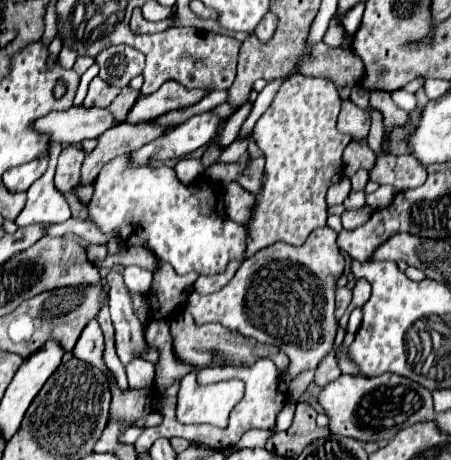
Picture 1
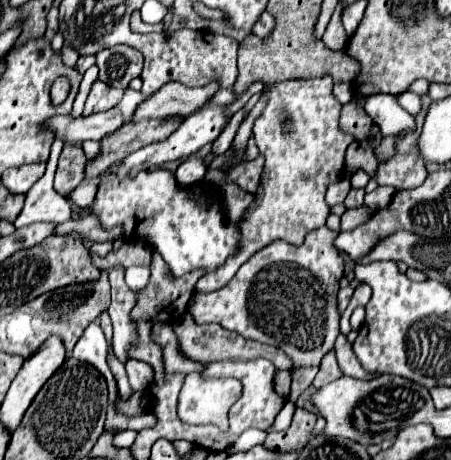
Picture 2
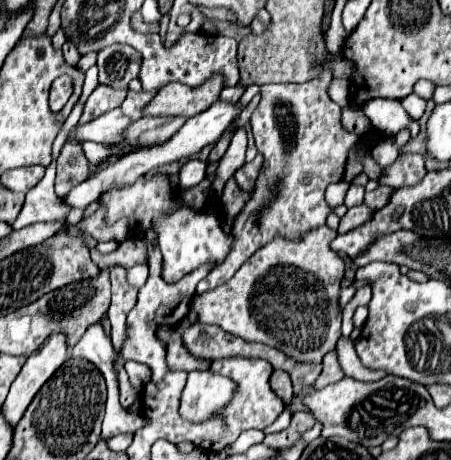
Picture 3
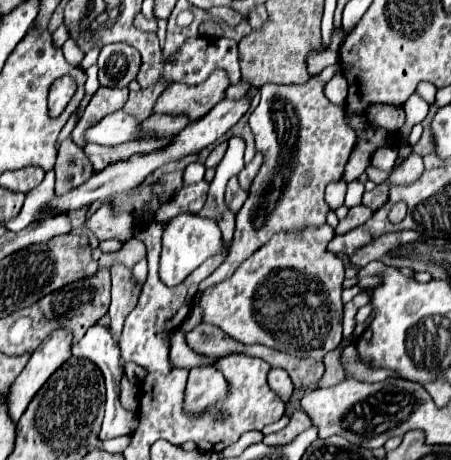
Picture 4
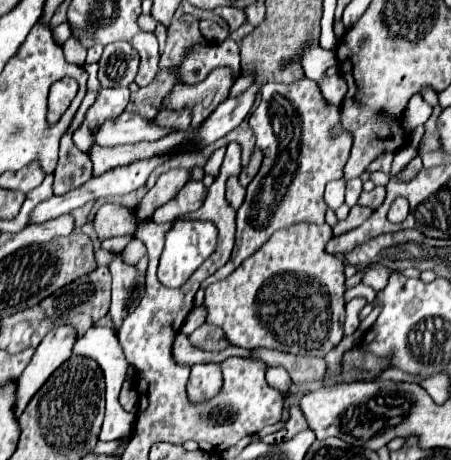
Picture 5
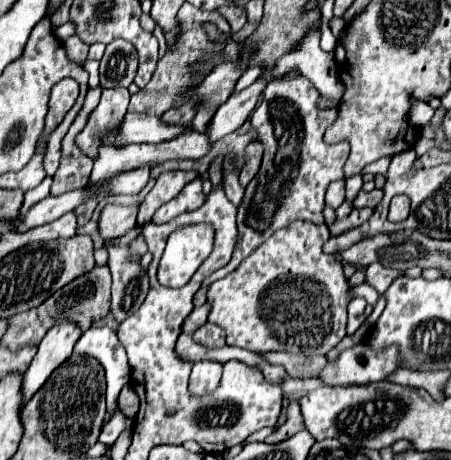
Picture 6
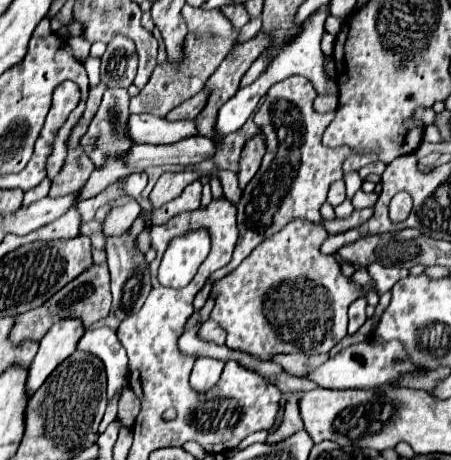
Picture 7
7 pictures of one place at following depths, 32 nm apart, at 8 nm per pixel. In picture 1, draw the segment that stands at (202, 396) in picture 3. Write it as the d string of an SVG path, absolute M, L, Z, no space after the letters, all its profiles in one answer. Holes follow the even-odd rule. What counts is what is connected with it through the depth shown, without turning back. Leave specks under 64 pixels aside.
M190 372L180 380L176 416L182 424L212 422L214 426L226 428L228 414L242 394L244 384L240 380L198 384L196 372Z

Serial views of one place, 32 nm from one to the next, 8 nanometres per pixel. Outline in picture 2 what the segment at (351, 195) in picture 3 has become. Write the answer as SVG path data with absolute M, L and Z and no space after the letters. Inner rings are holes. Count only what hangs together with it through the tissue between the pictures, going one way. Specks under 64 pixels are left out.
M352 188L344 200L346 208L356 208L362 206L362 196L364 196L364 188Z

